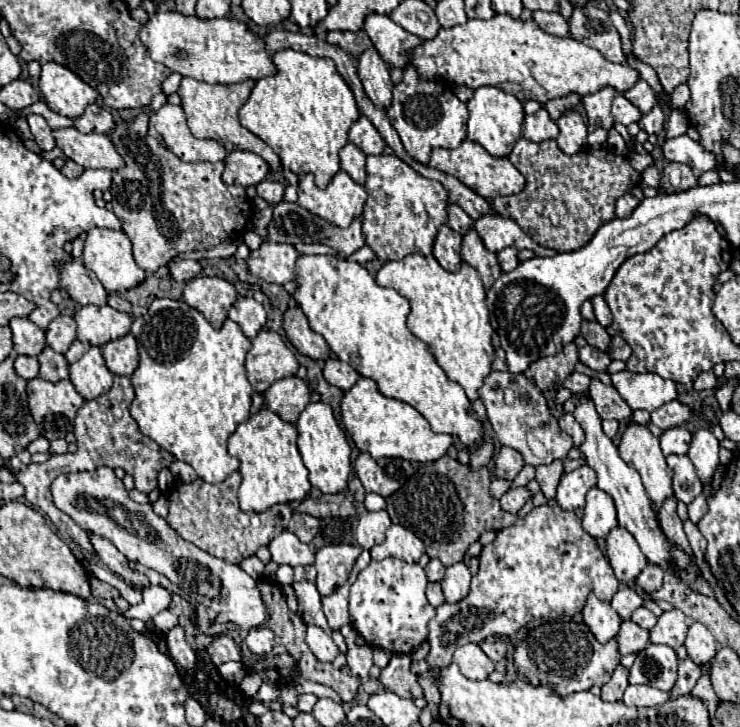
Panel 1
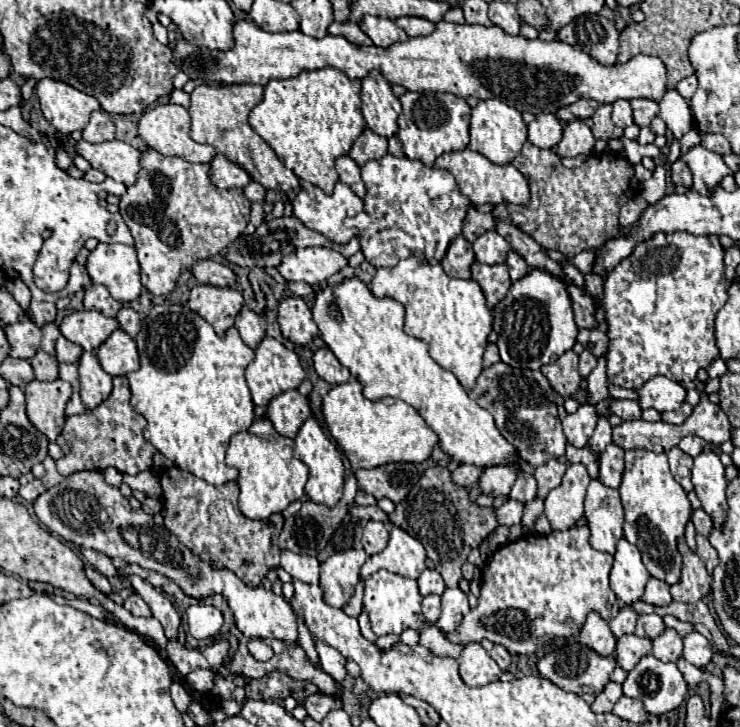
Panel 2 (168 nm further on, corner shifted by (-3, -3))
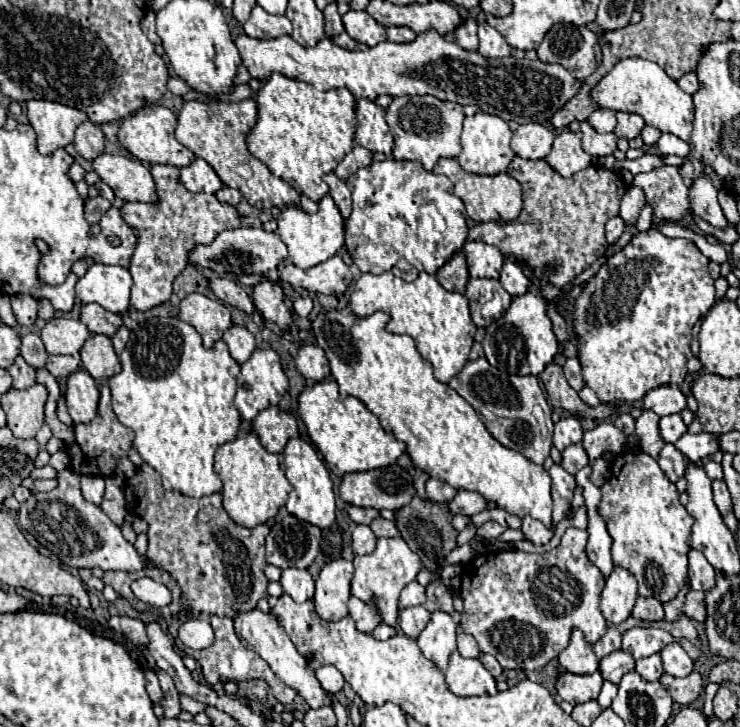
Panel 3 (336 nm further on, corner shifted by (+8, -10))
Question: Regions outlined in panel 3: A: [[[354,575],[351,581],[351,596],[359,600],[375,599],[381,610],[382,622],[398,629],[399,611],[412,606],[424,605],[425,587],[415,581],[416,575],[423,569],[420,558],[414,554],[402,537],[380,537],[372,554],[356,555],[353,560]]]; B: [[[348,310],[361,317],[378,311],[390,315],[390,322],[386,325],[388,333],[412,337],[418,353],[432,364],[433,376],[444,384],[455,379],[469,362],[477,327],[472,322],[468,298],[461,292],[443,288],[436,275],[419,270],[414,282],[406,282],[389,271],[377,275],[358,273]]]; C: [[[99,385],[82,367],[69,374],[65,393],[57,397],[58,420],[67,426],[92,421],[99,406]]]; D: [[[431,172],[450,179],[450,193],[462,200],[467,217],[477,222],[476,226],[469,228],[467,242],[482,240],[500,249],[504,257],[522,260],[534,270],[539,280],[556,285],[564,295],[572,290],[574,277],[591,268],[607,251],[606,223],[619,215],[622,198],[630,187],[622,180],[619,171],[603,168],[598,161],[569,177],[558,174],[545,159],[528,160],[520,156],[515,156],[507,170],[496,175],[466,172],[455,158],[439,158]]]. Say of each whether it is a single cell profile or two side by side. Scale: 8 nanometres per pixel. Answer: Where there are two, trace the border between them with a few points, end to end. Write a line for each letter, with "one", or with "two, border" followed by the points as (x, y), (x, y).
A: two, border (414, 581), (410, 581), (401, 590), (397, 601), (399, 610)
B: one
C: two, border (64, 394), (65, 406), (73, 423)
D: two, border (505, 170), (522, 188), (522, 206), (519, 213), (510, 221), (490, 220), (477, 223)

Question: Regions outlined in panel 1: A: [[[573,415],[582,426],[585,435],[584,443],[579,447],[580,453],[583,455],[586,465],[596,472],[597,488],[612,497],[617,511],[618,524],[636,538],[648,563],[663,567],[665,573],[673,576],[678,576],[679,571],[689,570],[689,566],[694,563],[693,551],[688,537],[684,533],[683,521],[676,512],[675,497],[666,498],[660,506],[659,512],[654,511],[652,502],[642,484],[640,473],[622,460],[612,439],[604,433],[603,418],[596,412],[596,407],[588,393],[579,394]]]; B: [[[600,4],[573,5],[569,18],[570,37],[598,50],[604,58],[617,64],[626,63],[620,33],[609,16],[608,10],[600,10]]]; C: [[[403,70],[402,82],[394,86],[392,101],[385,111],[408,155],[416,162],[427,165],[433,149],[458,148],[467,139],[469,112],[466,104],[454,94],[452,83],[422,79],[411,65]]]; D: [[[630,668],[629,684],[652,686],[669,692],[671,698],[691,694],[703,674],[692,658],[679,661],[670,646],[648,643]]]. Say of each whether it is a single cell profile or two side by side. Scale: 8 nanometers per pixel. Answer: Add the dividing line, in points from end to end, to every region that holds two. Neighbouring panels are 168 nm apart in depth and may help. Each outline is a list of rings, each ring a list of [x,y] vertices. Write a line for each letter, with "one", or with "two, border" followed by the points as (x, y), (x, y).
A: two, border (658, 513), (658, 525), (663, 533), (678, 548), (684, 549), (692, 555)
B: one
C: one
D: two, border (679, 661), (676, 668), (675, 682), (669, 691)

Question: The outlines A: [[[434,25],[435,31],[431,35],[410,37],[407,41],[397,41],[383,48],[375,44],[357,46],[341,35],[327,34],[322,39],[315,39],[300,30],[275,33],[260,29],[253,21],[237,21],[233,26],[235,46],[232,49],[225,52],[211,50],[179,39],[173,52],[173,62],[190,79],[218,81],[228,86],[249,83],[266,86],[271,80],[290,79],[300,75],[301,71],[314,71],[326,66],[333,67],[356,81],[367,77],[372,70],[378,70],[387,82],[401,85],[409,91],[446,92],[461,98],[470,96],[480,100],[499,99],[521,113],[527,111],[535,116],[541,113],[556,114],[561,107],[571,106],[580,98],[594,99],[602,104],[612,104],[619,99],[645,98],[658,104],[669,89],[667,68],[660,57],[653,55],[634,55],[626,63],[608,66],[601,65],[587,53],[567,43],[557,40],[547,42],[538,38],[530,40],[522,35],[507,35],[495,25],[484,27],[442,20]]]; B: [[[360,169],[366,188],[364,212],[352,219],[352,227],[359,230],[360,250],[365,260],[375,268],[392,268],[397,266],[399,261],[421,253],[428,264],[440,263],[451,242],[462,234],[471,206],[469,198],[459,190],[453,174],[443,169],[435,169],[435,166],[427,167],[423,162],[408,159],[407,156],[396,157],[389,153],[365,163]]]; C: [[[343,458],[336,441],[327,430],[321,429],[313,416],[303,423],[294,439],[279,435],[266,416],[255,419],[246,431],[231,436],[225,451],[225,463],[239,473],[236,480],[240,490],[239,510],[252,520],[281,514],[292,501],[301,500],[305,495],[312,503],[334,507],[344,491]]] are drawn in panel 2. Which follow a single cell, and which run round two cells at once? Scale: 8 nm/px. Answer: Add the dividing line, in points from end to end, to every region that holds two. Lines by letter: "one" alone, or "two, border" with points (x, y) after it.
A: one
B: one
C: two, border (294, 439), (292, 452), (304, 464), (308, 472), (303, 488), (306, 494)

